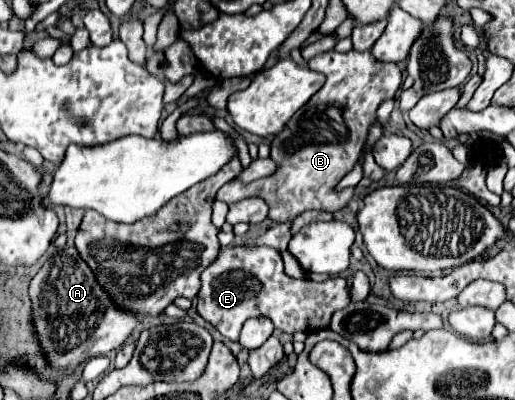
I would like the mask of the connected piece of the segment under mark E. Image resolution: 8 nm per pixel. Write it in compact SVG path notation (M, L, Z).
M223 247L217 259L201 273L197 313L209 321L223 337L237 341L241 327L251 317L269 317L283 333L319 331L329 327L331 315L351 303L345 277L329 277L325 283L293 279L285 275L279 251L271 247Z

